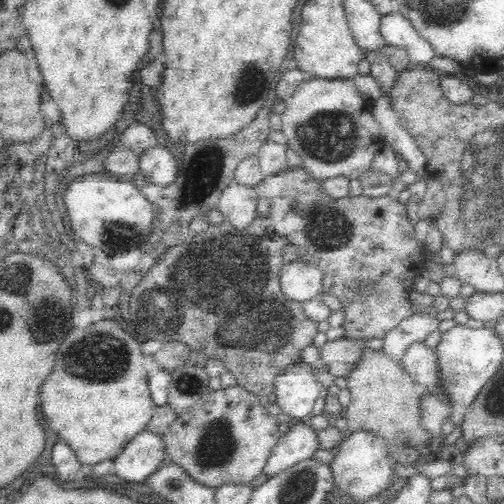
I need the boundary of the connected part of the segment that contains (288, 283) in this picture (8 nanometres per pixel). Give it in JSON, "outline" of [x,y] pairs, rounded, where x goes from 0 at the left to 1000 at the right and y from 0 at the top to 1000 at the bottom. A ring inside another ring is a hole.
{"outline":[[[581,516],[556,536],[556,567],[571,593],[591,599],[637,591],[643,542],[627,526]]]}

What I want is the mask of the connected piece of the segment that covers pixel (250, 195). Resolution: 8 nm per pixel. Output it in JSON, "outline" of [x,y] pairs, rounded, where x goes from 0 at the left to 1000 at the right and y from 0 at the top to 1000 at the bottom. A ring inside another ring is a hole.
{"outline":[[[464,361],[440,381],[433,417],[470,456],[488,452],[512,429],[514,387],[506,371]]]}

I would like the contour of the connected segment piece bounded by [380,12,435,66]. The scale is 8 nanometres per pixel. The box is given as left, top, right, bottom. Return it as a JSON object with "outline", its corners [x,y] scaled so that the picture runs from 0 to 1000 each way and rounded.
{"outline":[[[790,24],[758,30],[754,65],[768,89],[804,99],[821,129],[849,131],[863,111],[855,87],[825,62],[817,42]]]}

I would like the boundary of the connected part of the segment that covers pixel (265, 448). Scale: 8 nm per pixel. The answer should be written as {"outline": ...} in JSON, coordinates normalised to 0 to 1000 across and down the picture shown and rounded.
{"outline":[[[468,762],[417,774],[395,802],[373,812],[321,863],[331,913],[357,925],[389,956],[417,968],[444,960],[494,960],[530,925],[556,855],[550,825],[536,825],[506,778]]]}

